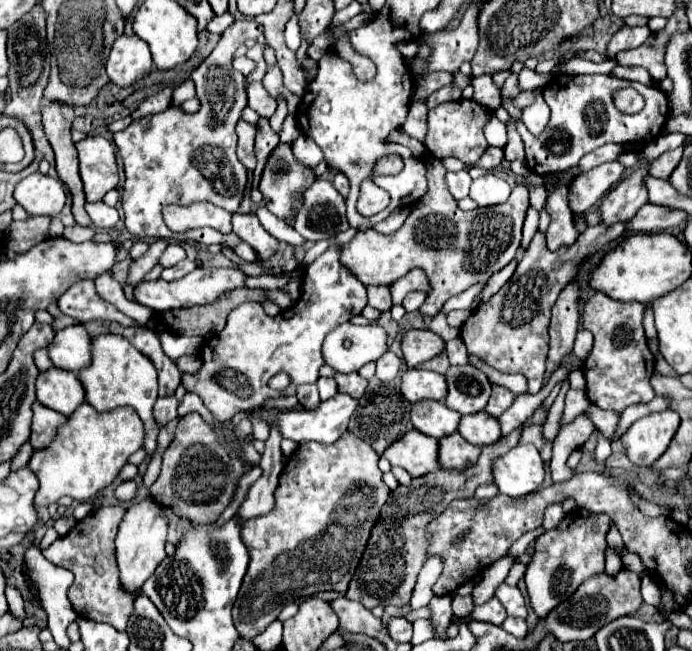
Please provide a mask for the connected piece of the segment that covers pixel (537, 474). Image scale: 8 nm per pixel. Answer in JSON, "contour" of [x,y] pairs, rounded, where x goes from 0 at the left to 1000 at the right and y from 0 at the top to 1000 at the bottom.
{"contour":[[[747,684],[733,699],[715,705],[715,745],[721,757],[756,763],[782,748],[788,717],[779,693],[770,684]]]}

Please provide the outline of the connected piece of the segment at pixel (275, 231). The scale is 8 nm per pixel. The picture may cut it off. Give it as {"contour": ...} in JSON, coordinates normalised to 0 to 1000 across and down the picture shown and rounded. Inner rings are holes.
{"contour":[[[377,318],[377,321],[371,321],[368,330],[374,333],[374,339],[377,339],[377,346],[386,352],[386,358],[392,358],[395,364],[400,364],[403,370],[412,370],[412,373],[418,373],[418,376],[438,376],[438,373],[441,373],[441,367],[438,367],[423,349],[415,349],[415,346],[409,343],[409,336],[397,333],[389,321]]]}

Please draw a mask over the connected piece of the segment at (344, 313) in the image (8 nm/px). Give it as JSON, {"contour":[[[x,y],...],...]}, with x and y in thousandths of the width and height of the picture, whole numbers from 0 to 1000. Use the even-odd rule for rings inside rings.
{"contour":[[[478,376],[441,410],[438,422],[435,456],[421,475],[406,478],[397,487],[386,484],[374,465],[351,465],[337,475],[328,502],[290,533],[290,570],[285,576],[264,576],[270,601],[285,604],[314,647],[331,647],[348,631],[377,625],[386,610],[409,610],[409,604],[426,607],[426,598],[438,588],[455,588],[464,561],[470,558],[464,545],[467,521],[478,505],[504,493],[510,484],[519,484],[530,469],[527,438],[493,407],[493,376]],[[406,570],[421,579],[421,591],[415,601],[389,598],[386,585]]]}

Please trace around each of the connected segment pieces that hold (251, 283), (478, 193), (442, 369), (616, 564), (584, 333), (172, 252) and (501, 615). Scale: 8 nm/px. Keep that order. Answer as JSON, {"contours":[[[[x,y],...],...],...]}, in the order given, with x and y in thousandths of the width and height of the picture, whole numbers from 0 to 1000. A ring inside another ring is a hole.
{"contours":[[[[429,415],[418,418],[416,422],[405,427],[397,427],[393,422],[377,422],[373,425],[358,424],[354,432],[354,441],[357,442],[377,442],[386,445],[408,444],[416,433],[419,425],[428,425],[431,422]]],[[[707,266],[707,269],[698,269],[681,281],[678,303],[689,315],[718,315],[718,312],[733,309],[736,296],[738,296],[736,281],[727,272]]],[[[637,542],[634,548],[629,548],[629,551],[623,551],[623,555],[617,555],[617,558],[611,558],[611,561],[603,562],[605,567],[623,567],[623,570],[634,570],[634,573],[646,573],[646,567],[649,567],[649,555],[646,555],[646,545],[643,542]]],[[[880,843],[880,846],[877,846],[877,874],[874,874],[874,880],[886,886],[886,883],[892,883],[892,880],[897,877],[897,871],[900,871],[900,868],[897,868],[895,853],[892,853],[886,843]]],[[[840,505],[840,508],[834,512],[828,542],[831,542],[837,551],[842,551],[842,548],[848,548],[848,545],[851,545],[854,533],[857,533],[857,518],[854,518],[854,512],[851,512],[848,505]]],[[[247,373],[247,376],[244,376],[244,379],[236,386],[236,392],[233,392],[230,404],[233,404],[236,410],[247,410],[247,407],[259,404],[262,398],[267,398],[267,382],[264,382],[262,376]]],[[[712,917],[704,926],[689,929],[675,948],[689,951],[689,954],[704,954],[704,957],[712,957],[712,960],[724,960],[730,954],[733,942],[730,942],[730,932],[721,926],[721,920]]]]}

